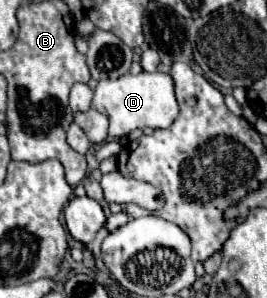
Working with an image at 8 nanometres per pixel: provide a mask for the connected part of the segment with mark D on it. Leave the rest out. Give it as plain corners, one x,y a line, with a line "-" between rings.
141,71
139,75
127,73
119,79
99,81
95,87
91,107
109,119
109,137
125,137
133,129
145,129
145,127
165,129
177,119
179,113
173,93
173,81
169,73
161,73
161,71
153,71
153,73

